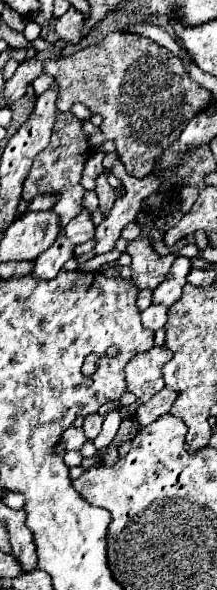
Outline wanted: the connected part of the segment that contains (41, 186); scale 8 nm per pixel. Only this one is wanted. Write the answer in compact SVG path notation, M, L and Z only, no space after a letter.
M59 112L59 116L55 118L55 124L53 124L53 134L51 134L49 146L39 152L37 160L33 162L31 172L25 178L23 200L29 202L39 194L55 196L59 192L59 202L53 206L53 210L61 216L61 222L67 224L83 208L81 198L83 198L85 190L79 180L81 180L83 164L87 158L89 158L89 142L83 132L83 122L79 118L75 118L71 112Z

